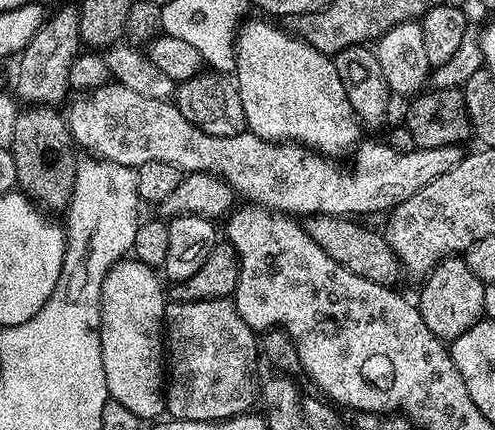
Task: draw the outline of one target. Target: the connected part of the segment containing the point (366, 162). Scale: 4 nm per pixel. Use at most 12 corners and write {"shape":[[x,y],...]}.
{"shape":[[117,84],[71,101],[90,156],[214,174],[282,216],[382,214],[461,145],[353,151],[212,136]]}

